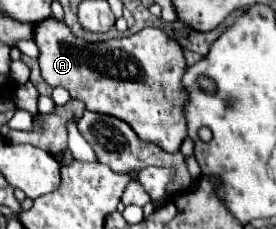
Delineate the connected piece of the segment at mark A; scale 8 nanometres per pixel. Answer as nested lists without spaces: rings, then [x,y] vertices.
[[[44,19],[36,25],[34,41],[40,49],[42,77],[52,87],[64,87],[72,99],[86,103],[88,111],[114,115],[136,131],[144,141],[152,141],[164,151],[180,151],[186,131],[182,105],[186,91],[180,77],[186,69],[180,45],[166,37],[162,29],[146,27],[130,37],[90,43],[76,37],[64,21]]]

